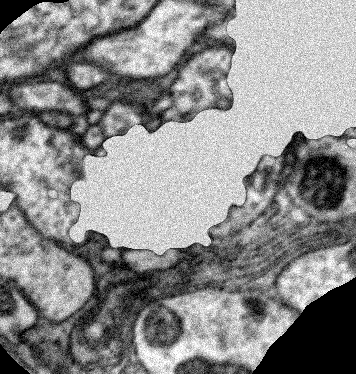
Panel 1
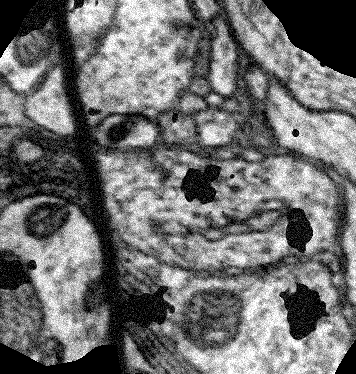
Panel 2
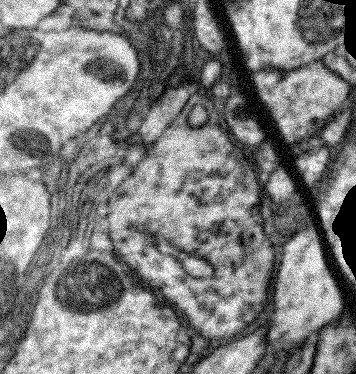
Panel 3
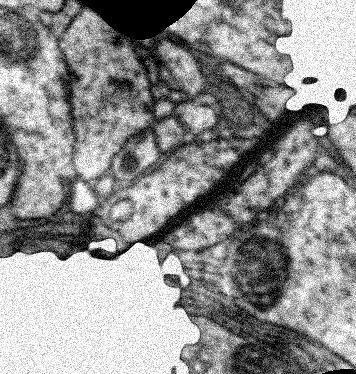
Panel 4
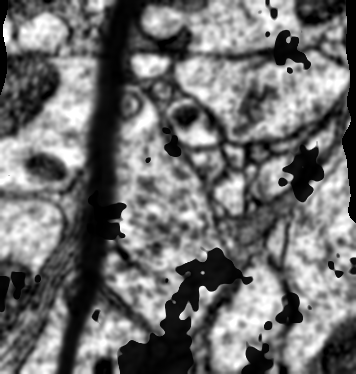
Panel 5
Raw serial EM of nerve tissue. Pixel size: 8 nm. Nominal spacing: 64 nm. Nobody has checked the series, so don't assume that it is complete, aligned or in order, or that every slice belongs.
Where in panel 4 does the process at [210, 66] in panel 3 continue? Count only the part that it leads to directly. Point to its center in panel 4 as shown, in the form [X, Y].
[83, 200]

